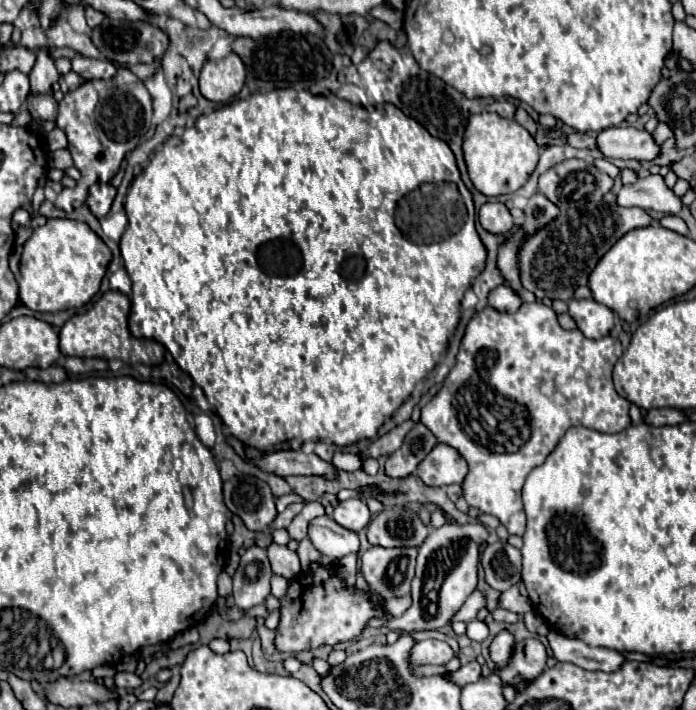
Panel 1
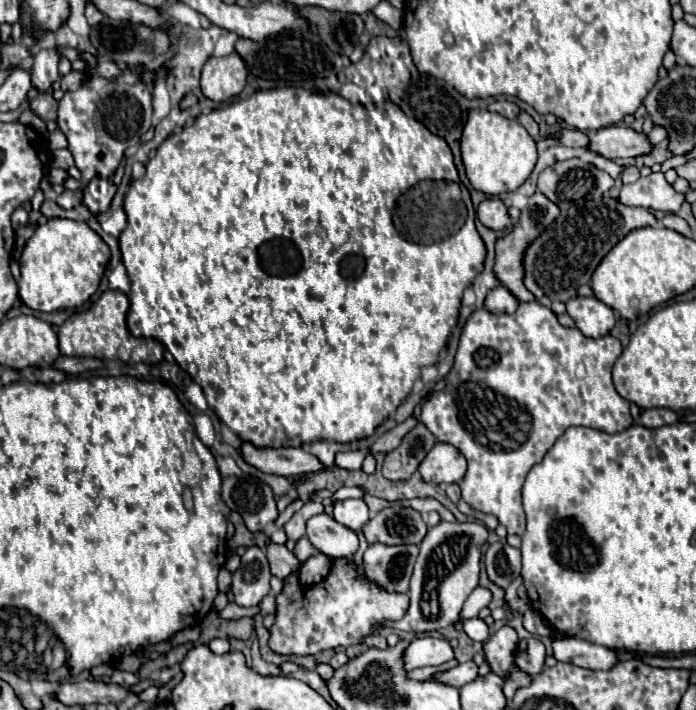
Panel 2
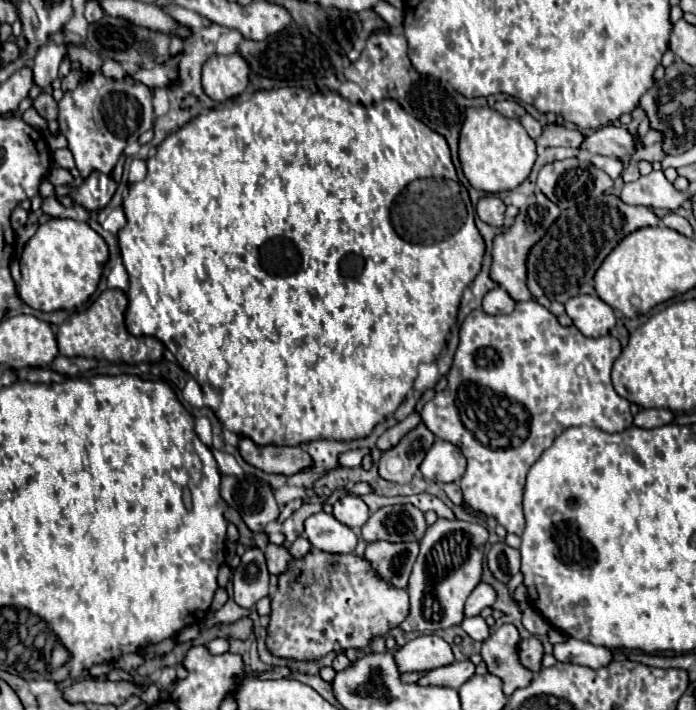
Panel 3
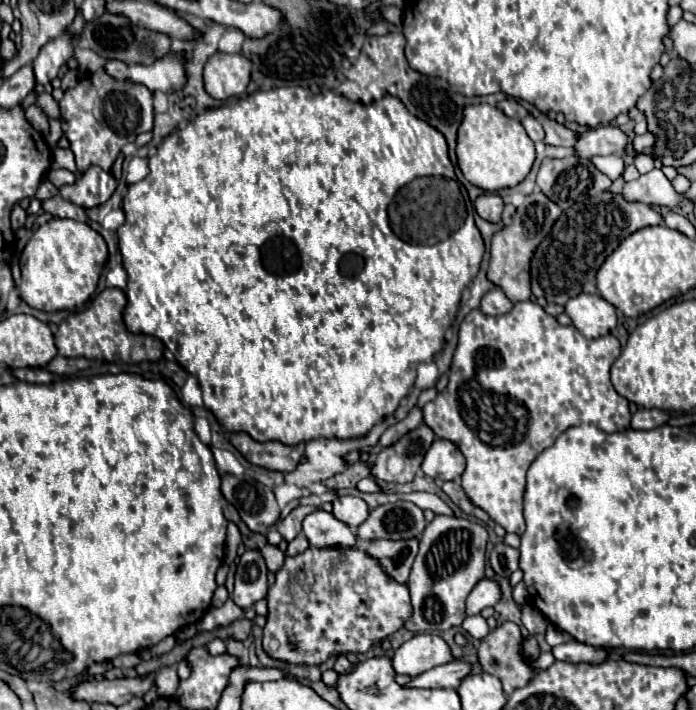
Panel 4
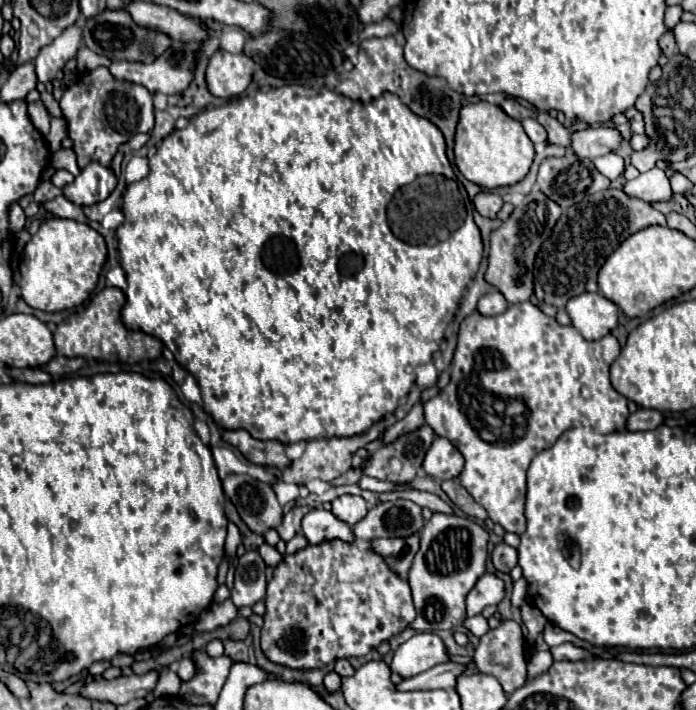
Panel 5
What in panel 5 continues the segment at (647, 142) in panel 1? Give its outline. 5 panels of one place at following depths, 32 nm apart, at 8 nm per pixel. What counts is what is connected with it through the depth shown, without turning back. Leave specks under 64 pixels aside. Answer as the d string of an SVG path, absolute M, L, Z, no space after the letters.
M588 126L584 130L570 132L570 144L566 146L580 158L596 158L608 152L616 152L620 146L620 132L610 126Z

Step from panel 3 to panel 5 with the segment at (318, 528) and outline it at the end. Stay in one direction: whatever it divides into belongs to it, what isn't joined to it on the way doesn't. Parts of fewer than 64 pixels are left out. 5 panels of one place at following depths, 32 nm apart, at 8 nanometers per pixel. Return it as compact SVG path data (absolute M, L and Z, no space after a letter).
M312 508L302 518L302 532L310 544L320 544L322 540L334 540L334 538L340 538L344 542L354 540L350 526L324 508Z

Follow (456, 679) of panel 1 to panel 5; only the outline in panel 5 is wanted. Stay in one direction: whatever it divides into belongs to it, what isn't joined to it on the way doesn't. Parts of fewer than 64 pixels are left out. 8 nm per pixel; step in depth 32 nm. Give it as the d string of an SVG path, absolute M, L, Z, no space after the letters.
M444 662L438 664L422 674L416 674L412 678L402 680L400 684L396 684L396 690L402 692L410 692L410 690L434 690L434 688L454 688L456 686L456 678L462 674L464 666L462 664L454 664L454 662Z

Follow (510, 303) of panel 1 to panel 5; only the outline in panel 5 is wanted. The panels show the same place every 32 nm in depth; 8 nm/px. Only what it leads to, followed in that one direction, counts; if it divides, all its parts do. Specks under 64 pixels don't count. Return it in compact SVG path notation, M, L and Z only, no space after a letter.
M492 290L478 300L478 312L482 316L498 316L506 308L508 308L508 302L504 300L504 296L498 290Z

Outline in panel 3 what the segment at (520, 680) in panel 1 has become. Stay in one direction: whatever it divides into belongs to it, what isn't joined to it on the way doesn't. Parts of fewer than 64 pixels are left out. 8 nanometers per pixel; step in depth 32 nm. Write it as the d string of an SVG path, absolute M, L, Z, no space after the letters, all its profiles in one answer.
M530 636L528 640L522 640L522 642L520 642L520 662L522 662L528 670L532 670L532 672L538 672L538 670L540 670L542 654L544 654L542 644L540 644L534 636Z

